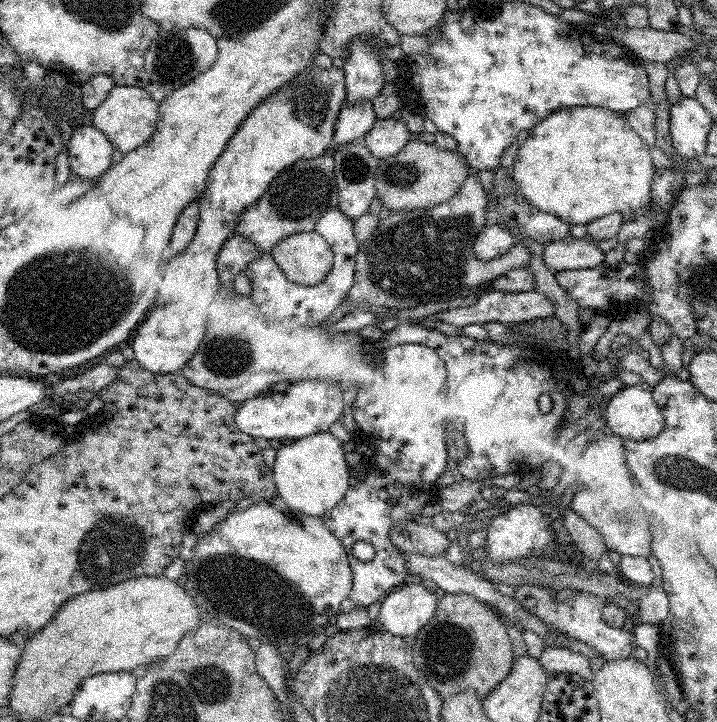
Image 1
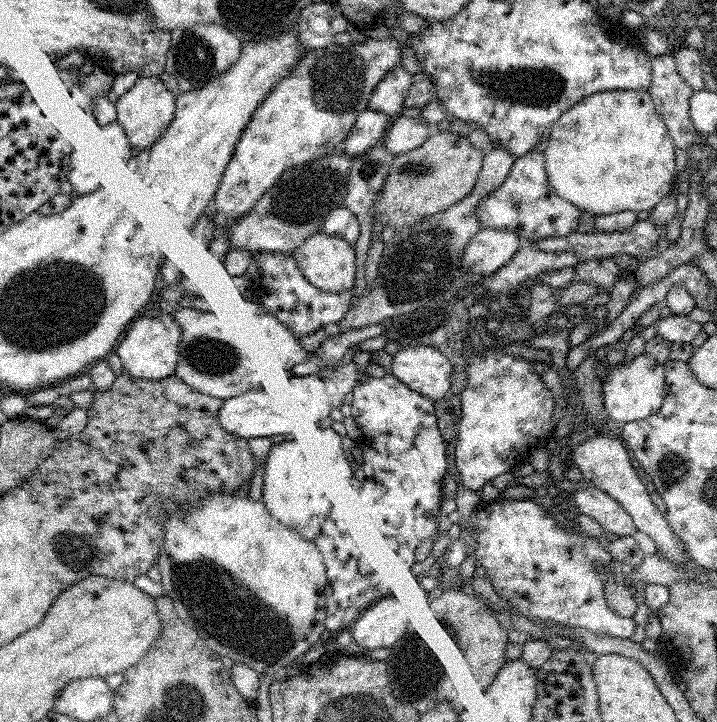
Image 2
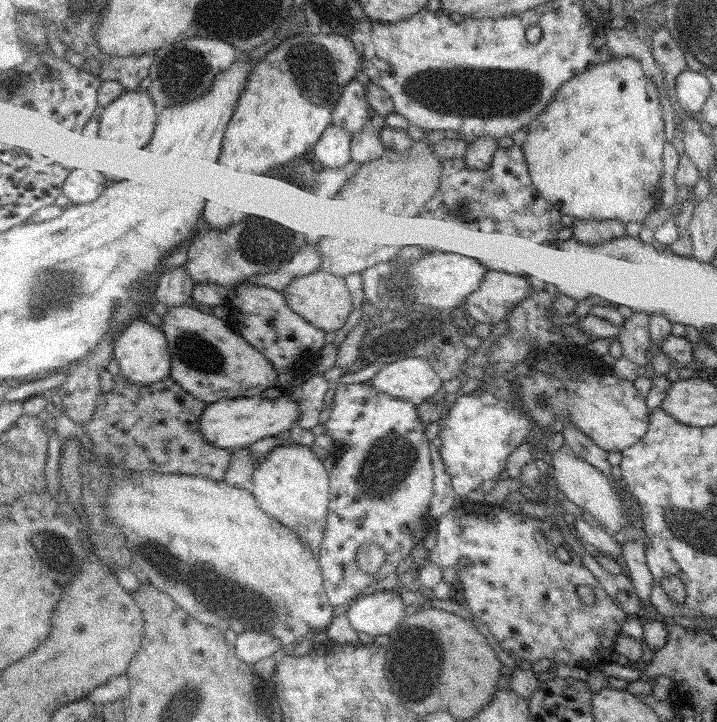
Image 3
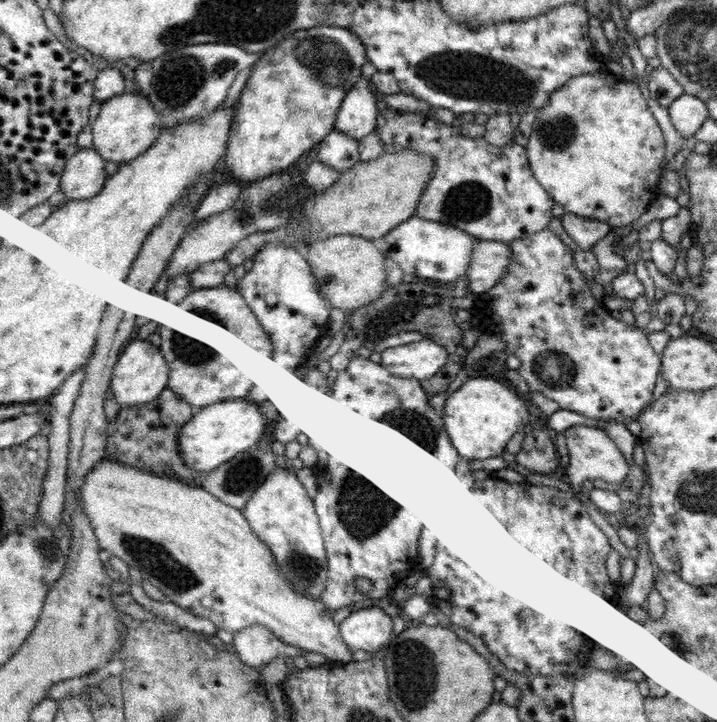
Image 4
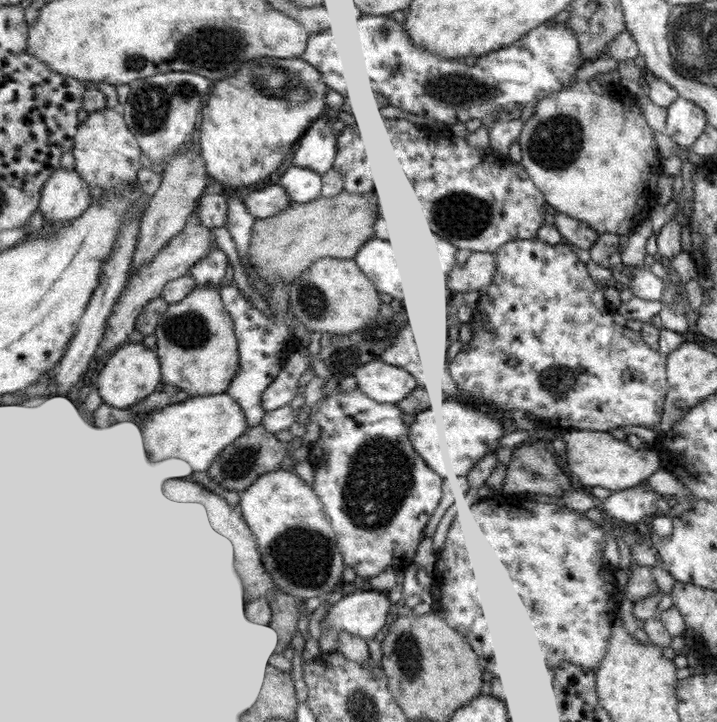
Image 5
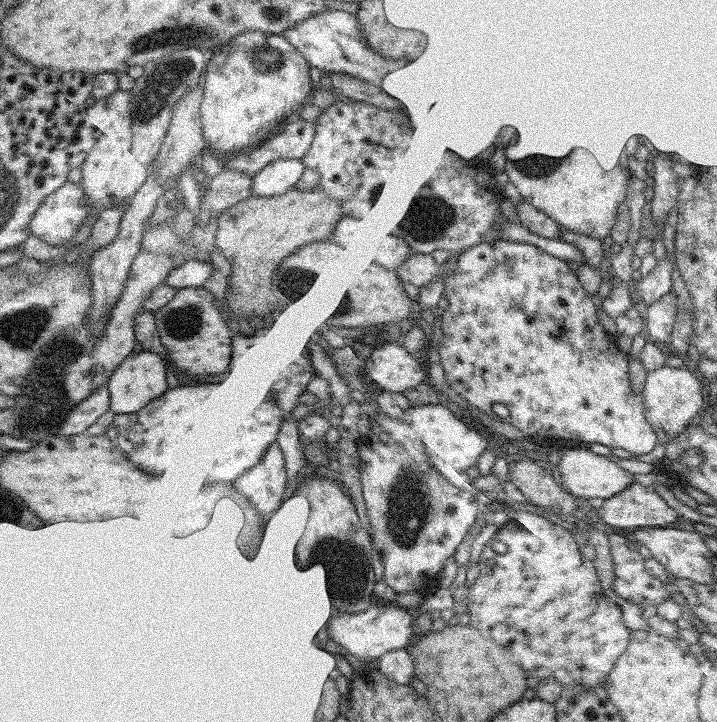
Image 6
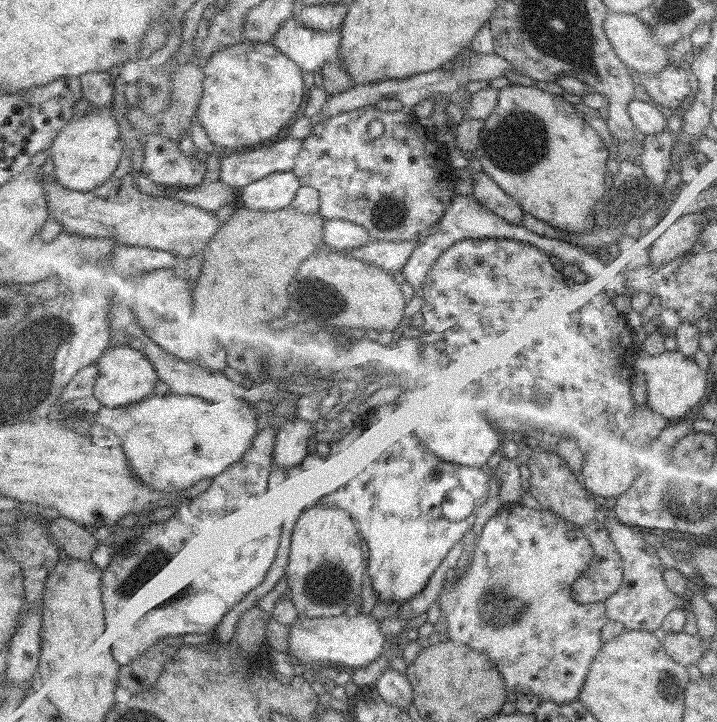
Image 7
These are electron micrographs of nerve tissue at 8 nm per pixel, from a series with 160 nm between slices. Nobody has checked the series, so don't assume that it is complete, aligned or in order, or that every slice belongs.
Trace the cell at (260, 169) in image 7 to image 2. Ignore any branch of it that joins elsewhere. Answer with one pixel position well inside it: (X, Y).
(388, 96)

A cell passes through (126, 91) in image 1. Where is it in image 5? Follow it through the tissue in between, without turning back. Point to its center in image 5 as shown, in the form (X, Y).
(108, 154)

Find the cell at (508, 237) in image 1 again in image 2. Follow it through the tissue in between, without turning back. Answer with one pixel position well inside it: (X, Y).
(486, 251)

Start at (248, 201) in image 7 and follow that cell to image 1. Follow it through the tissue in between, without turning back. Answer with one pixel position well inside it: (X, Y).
(356, 118)

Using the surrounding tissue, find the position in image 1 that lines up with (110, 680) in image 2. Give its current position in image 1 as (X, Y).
(123, 677)

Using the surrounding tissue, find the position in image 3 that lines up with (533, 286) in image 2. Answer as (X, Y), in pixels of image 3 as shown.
(523, 311)

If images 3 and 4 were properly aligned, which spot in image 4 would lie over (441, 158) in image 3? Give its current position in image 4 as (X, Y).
(453, 144)

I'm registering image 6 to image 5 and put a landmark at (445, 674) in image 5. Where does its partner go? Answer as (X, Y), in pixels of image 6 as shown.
(488, 677)

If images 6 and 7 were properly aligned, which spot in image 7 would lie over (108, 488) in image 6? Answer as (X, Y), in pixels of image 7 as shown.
(111, 472)

